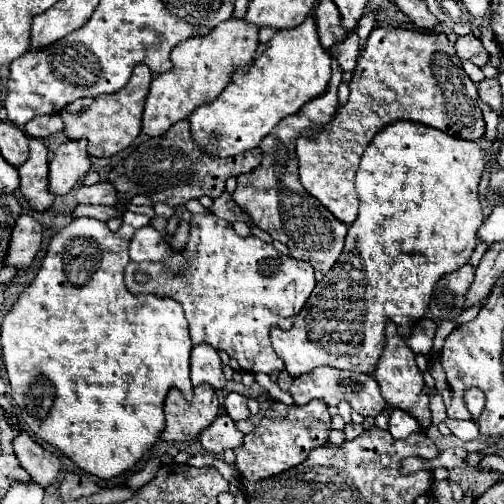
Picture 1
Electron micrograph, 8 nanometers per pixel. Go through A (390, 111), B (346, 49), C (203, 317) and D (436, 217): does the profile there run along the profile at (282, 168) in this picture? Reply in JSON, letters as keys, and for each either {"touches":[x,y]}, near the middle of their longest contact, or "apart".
{"A":{"touches":[309,192]},"B":{"touches":[338,62]},"C":{"touches":[304,260]},"D":{"touches":[341,252]}}

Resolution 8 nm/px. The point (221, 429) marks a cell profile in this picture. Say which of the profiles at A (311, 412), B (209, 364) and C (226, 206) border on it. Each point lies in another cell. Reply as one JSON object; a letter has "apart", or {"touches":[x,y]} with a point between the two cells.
{"A":{"touches":[241,444]},"B":"apart","C":"apart"}

